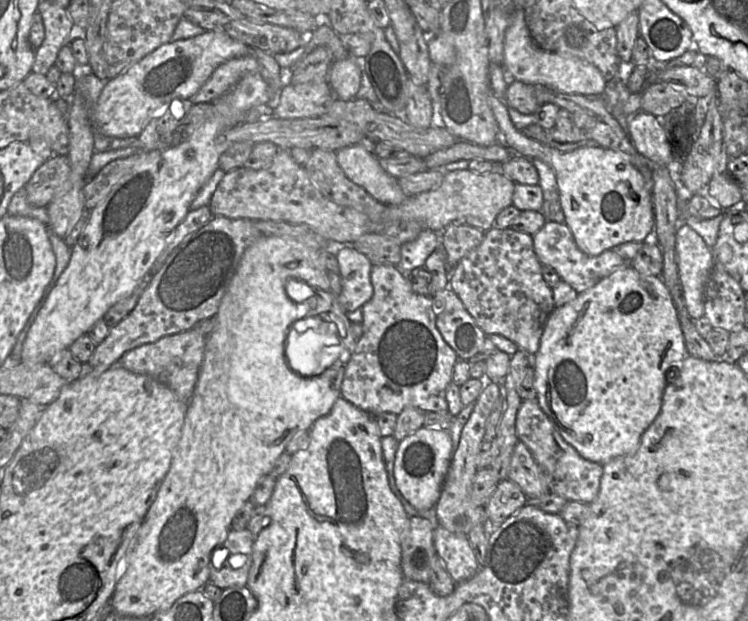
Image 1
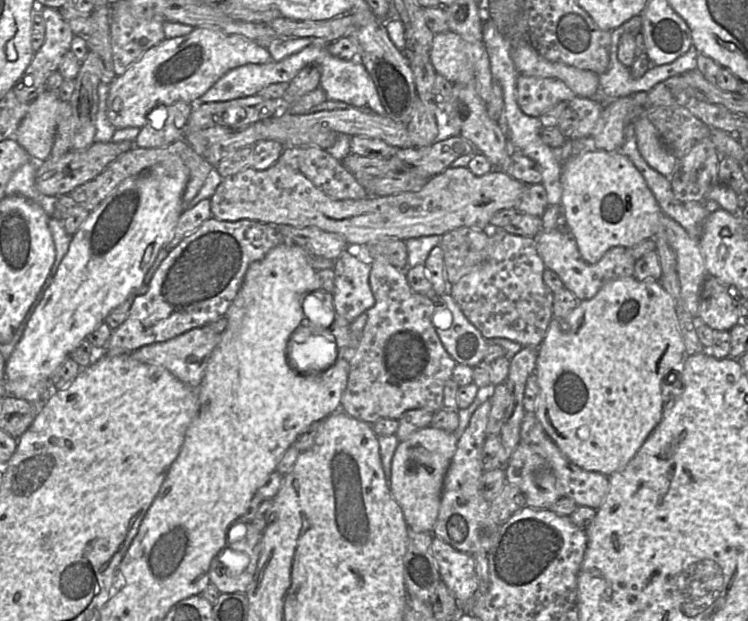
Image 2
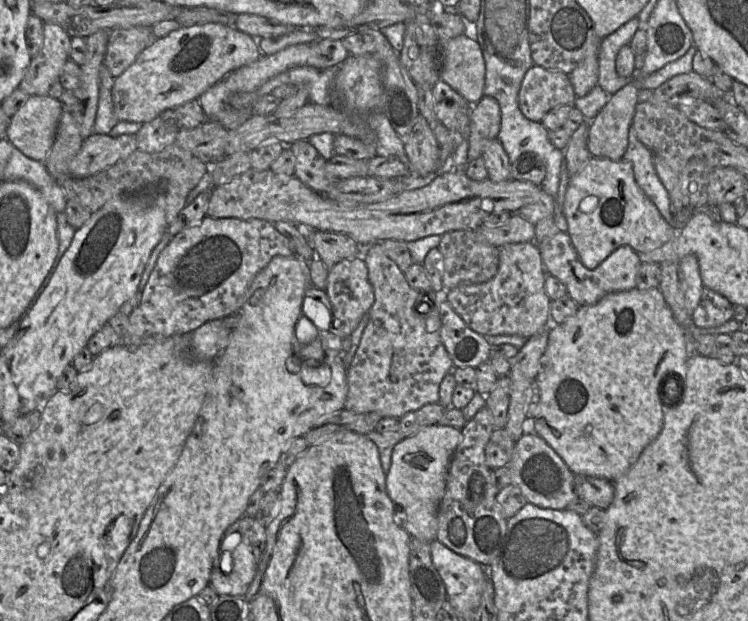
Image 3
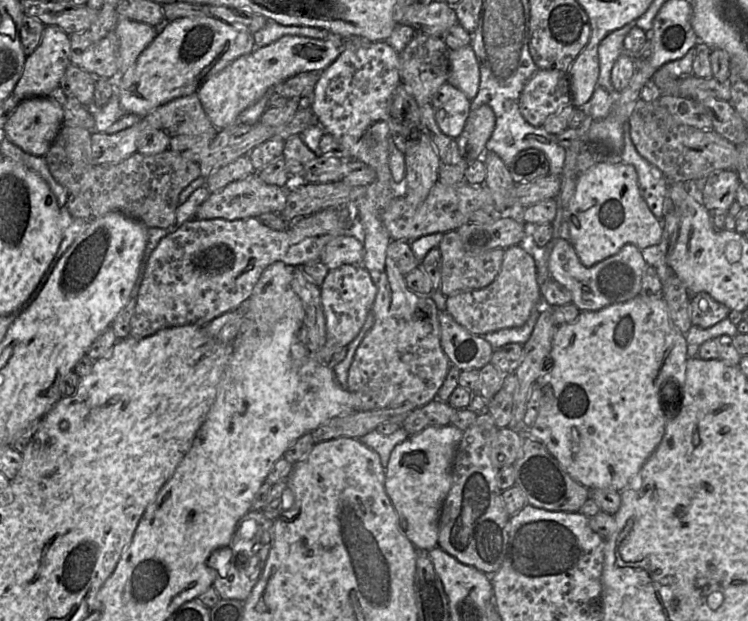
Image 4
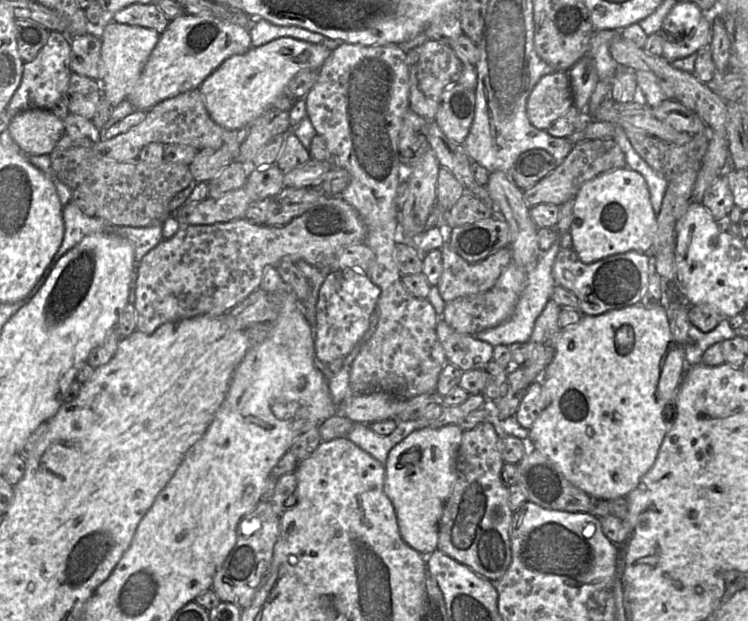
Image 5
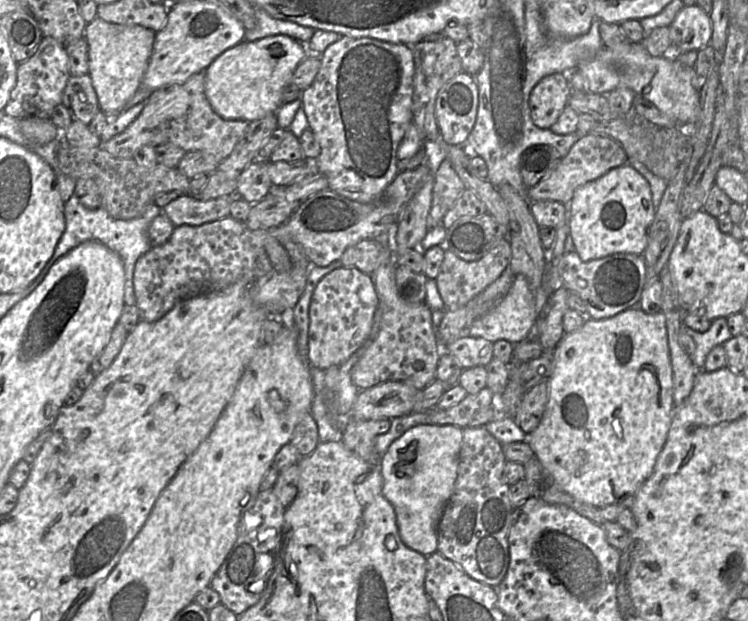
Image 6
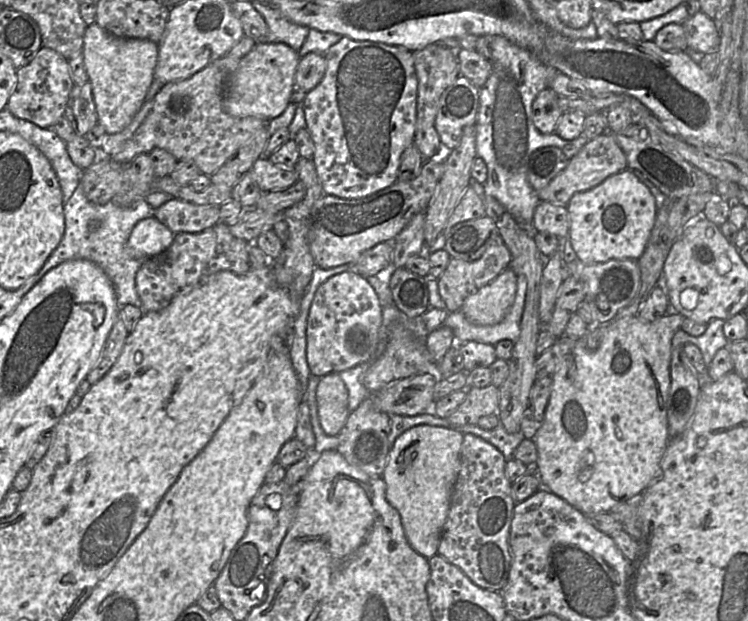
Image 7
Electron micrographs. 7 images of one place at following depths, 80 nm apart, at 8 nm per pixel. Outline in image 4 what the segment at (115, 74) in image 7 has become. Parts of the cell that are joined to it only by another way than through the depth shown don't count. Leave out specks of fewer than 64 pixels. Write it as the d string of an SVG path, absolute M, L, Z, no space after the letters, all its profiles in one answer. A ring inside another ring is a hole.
M118 19L114 32L118 39L119 74L135 63L140 53L158 34L155 27L129 19Z

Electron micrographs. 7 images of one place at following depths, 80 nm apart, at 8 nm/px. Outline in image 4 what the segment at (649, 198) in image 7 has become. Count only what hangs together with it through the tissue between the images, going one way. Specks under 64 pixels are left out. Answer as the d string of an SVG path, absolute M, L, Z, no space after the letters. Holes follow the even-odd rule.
M622 161L600 162L579 175L574 195L567 209L563 209L563 221L565 220L569 227L569 241L585 267L592 267L617 254L626 244L632 244L640 250L657 246L663 232L662 220L653 215L640 193L635 168Z

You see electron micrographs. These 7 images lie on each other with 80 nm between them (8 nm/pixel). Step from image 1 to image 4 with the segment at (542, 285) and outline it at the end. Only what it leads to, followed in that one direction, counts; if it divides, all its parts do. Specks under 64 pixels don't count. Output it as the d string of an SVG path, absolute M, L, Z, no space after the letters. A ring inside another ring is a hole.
M526 238L519 245L506 248L501 269L494 281L484 288L446 297L445 310L459 325L478 336L500 329L522 326L533 308L542 301L533 245L531 238Z

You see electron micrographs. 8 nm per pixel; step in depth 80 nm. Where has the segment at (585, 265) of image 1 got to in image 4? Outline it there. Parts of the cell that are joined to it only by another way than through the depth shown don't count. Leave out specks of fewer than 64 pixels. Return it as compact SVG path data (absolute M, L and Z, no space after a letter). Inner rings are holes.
M554 240L548 259L550 278L563 285L572 295L572 303L582 311L597 311L612 304L629 301L639 295L647 254L632 244L592 267L585 267L579 260L570 241Z

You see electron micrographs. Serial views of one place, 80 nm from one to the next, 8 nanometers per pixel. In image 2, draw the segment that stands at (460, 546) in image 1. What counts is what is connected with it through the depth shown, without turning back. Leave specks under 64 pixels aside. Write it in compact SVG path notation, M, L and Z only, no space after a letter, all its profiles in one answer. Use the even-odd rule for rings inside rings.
M433 536L431 547L441 579L456 601L470 602L478 589L473 554L458 551L437 536Z

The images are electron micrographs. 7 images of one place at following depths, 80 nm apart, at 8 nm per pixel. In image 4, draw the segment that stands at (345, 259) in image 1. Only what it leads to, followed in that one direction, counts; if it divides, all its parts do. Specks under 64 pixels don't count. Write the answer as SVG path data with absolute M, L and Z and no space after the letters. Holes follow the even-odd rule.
M344 264L328 271L320 292L326 324L324 346L336 353L348 346L360 332L368 313L372 311L377 287L363 264Z

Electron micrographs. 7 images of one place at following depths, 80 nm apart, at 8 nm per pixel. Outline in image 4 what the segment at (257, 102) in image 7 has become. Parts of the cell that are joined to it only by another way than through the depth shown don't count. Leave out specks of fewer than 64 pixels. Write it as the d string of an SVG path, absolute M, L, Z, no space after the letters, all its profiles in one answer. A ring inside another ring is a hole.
M285 35L269 45L258 47L237 58L207 78L198 88L197 95L212 124L218 130L225 129L236 124L239 115L269 90L299 73L323 71L337 59L341 51L342 47L336 46L328 38Z

